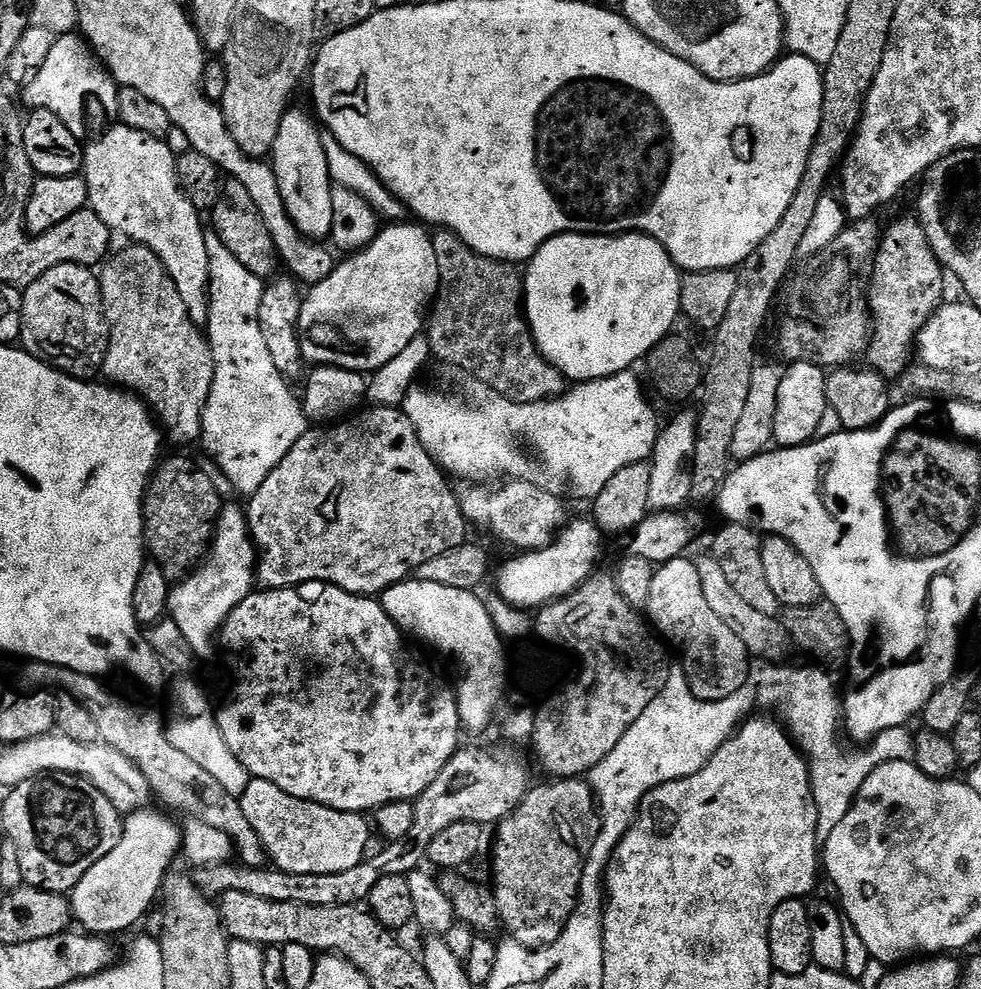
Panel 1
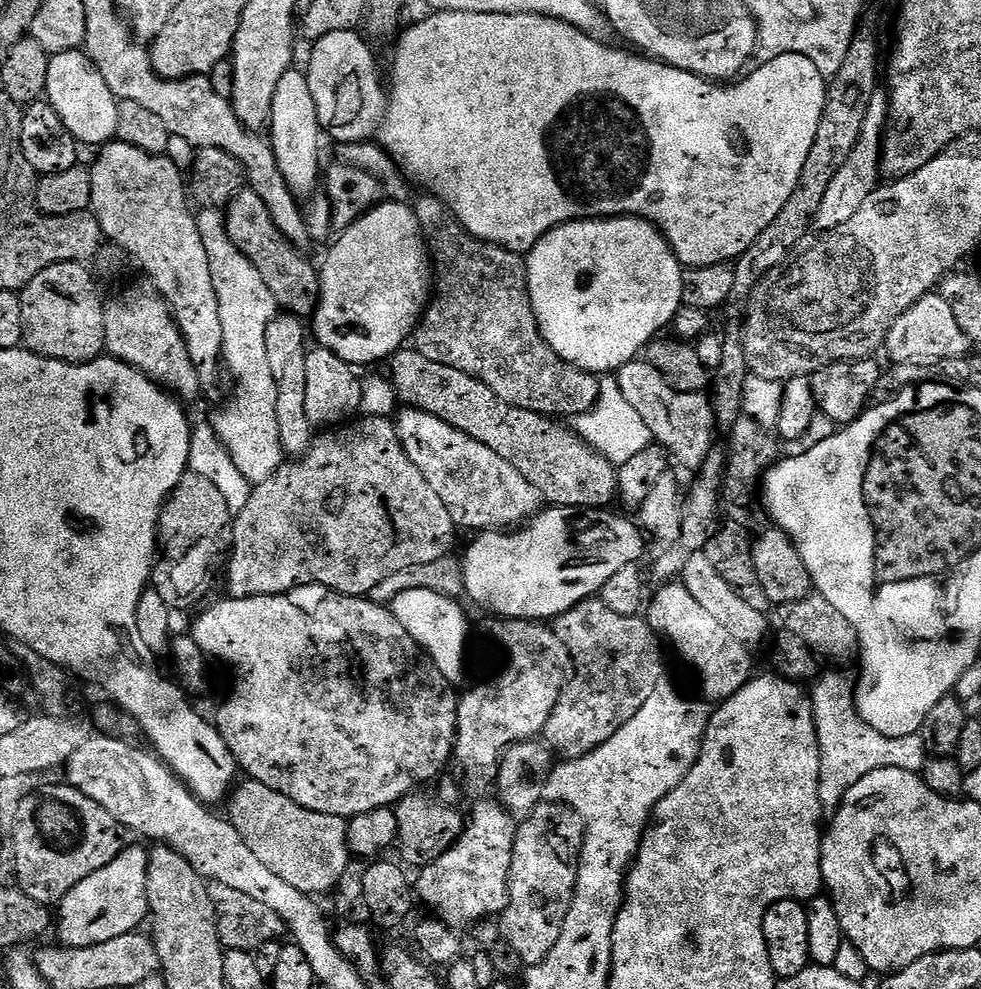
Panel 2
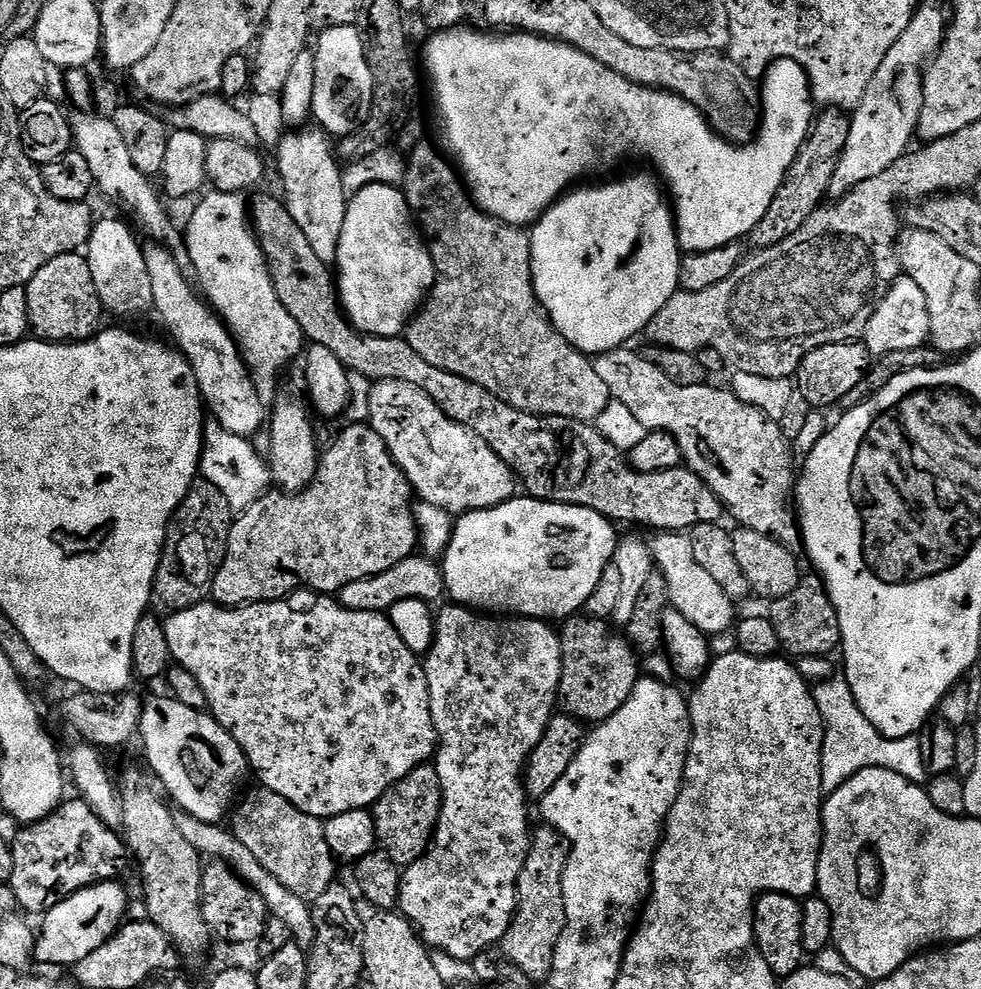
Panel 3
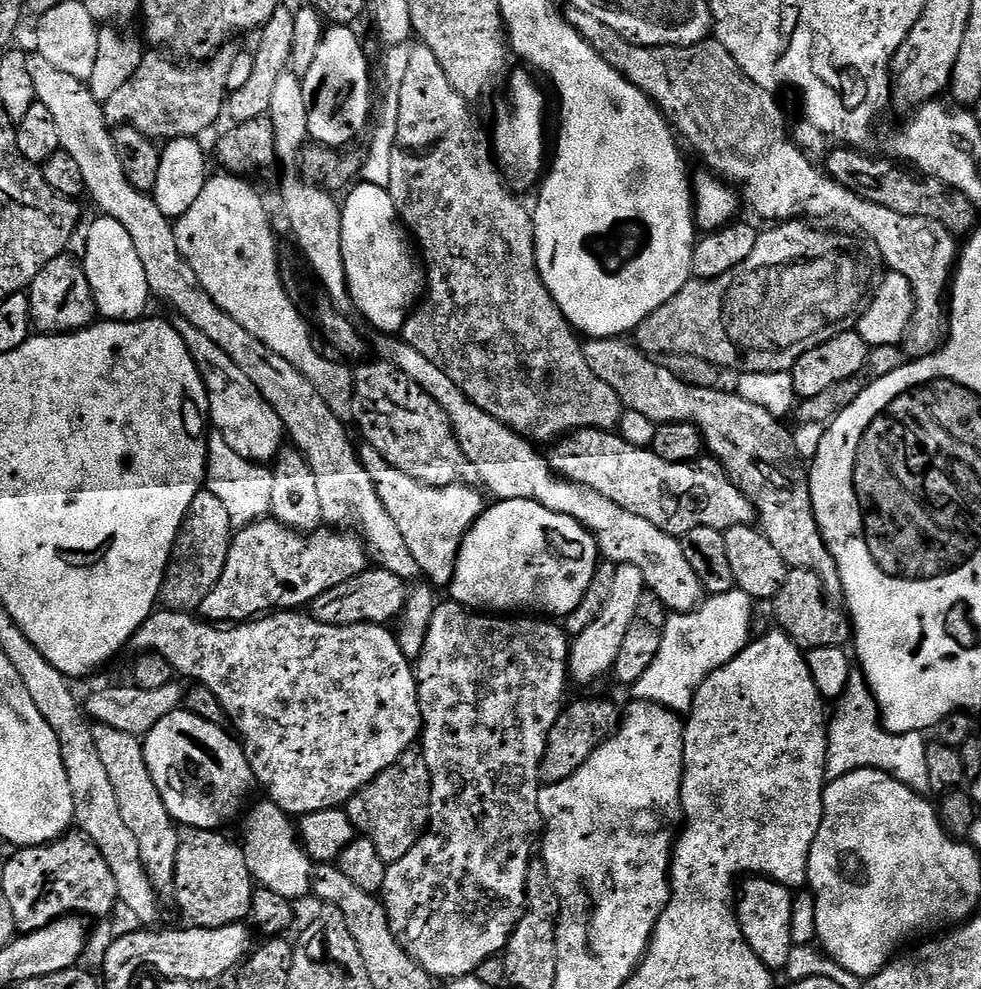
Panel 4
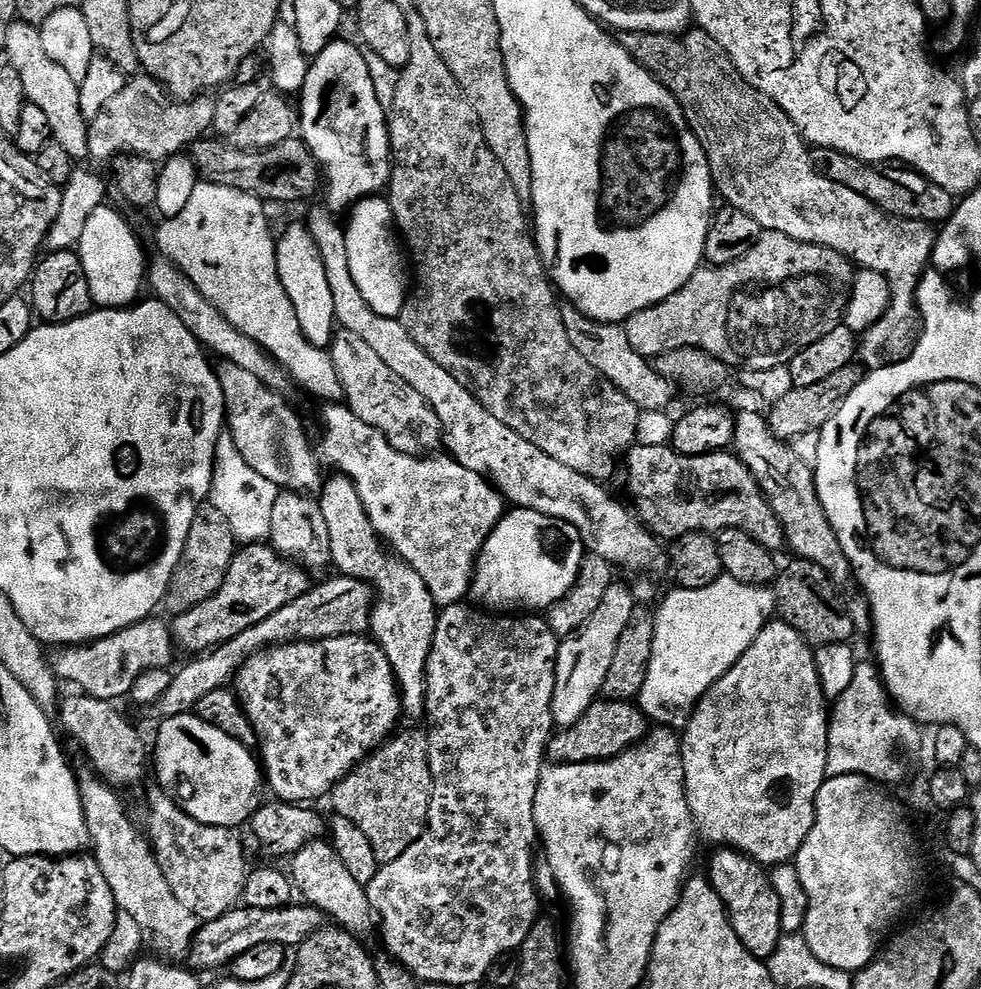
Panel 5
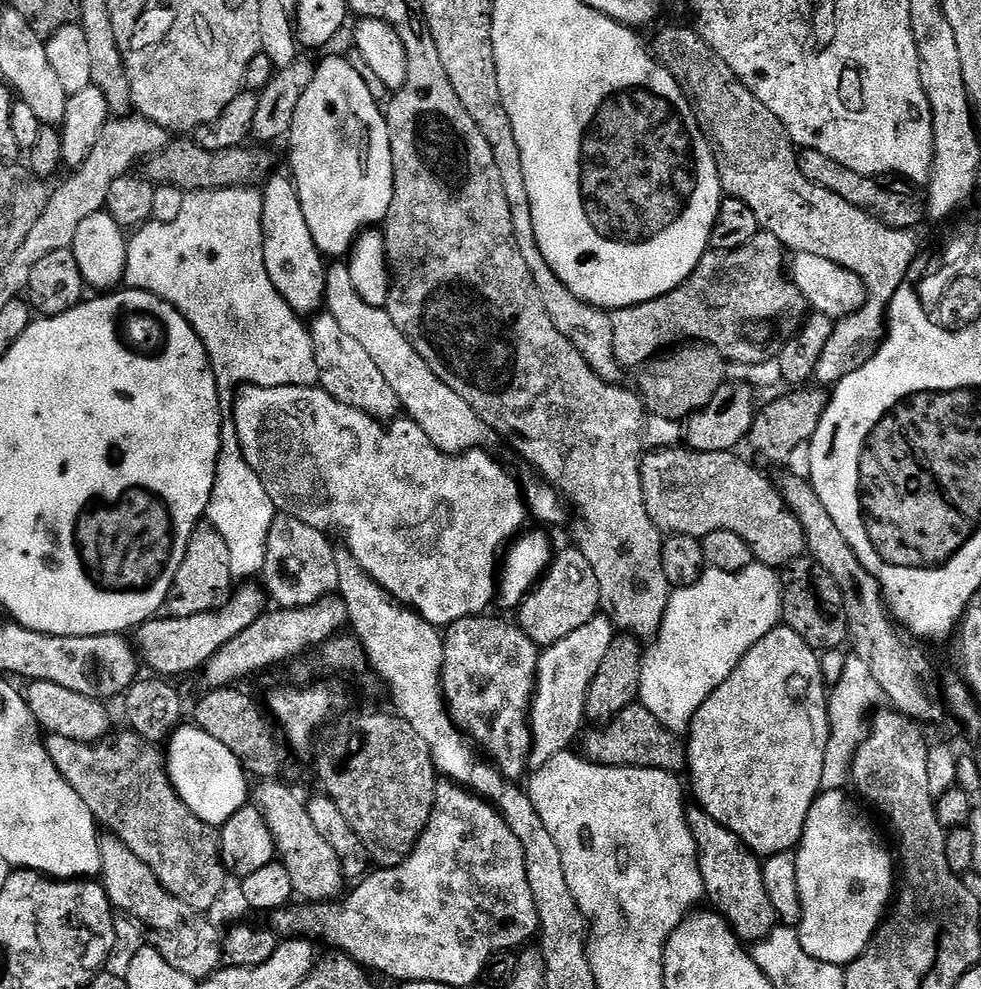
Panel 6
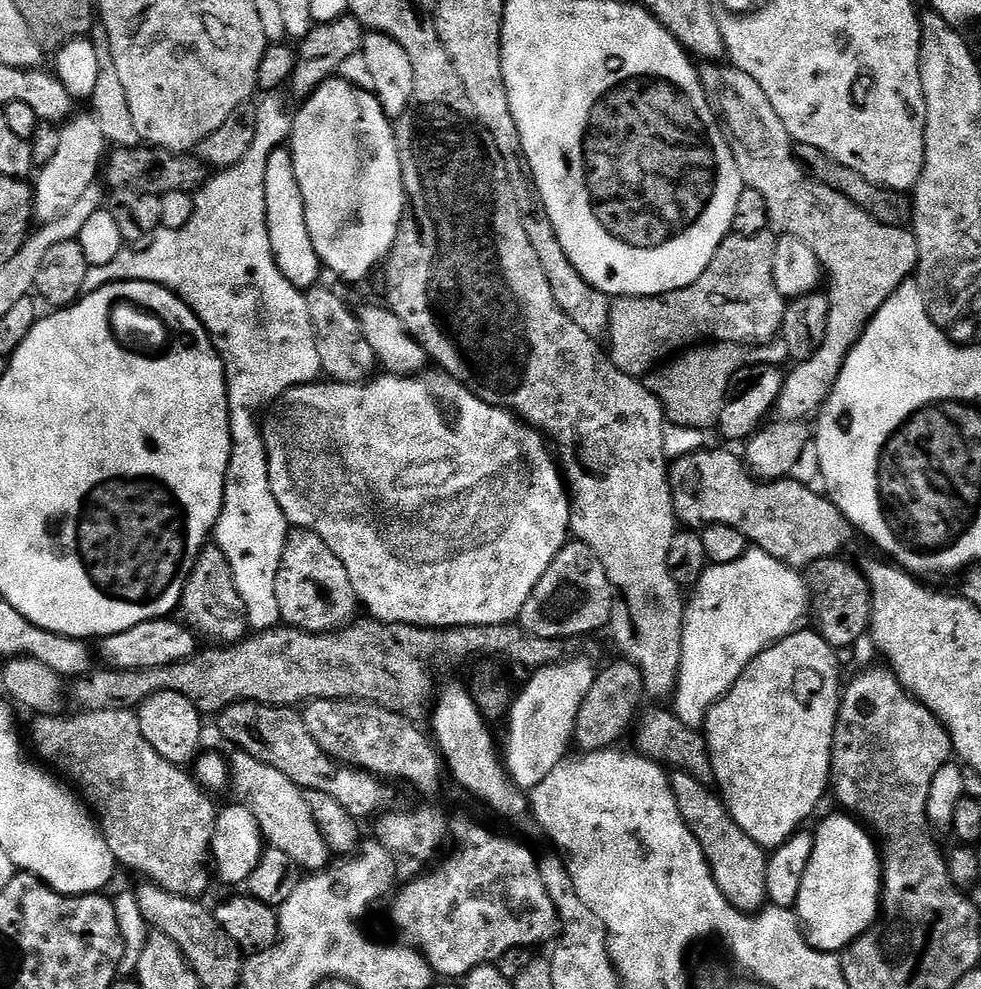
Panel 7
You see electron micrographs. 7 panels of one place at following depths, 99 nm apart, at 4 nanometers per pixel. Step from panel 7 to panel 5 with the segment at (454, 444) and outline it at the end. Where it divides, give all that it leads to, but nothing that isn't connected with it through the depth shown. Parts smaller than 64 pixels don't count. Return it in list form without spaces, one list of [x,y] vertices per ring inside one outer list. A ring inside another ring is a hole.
[[[227,362],[216,368],[224,395],[226,428],[233,436],[234,446],[245,462],[277,485],[280,490],[319,493],[324,487],[325,473],[320,473],[320,460],[308,441],[308,432],[300,416],[288,405],[288,396],[267,388],[254,374]],[[332,402],[325,408],[328,409],[324,412],[324,424],[328,429],[324,432],[324,456],[332,460],[337,473],[354,482],[376,535],[422,576],[422,582],[426,582],[436,605],[461,603],[472,591],[476,559],[480,557],[488,536],[496,529],[496,523],[504,517],[504,497],[485,477],[474,470],[466,470],[466,466],[447,454],[402,454],[390,446],[381,432],[366,426],[366,422],[362,422],[362,418],[355,416],[343,403]]]

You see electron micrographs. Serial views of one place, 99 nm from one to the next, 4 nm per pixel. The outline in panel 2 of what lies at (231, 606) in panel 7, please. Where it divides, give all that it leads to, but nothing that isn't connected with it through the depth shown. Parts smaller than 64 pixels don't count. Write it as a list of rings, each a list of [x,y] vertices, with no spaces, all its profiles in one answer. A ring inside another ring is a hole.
[[[185,472],[160,512],[158,559],[153,563],[150,581],[151,587],[166,598],[169,608],[179,610],[198,603],[200,596],[192,592],[196,588],[192,580],[202,579],[208,568],[216,572],[225,567],[230,552],[233,519],[218,487],[200,474]]]

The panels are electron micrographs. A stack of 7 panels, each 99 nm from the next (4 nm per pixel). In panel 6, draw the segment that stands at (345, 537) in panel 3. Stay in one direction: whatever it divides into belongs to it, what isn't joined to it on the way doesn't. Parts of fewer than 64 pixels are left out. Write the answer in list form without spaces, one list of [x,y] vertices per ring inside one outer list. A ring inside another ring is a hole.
[[[259,583],[248,584],[245,588],[237,587],[232,593],[232,599],[219,612],[194,614],[190,618],[168,616],[153,618],[141,624],[134,632],[134,644],[139,655],[153,668],[160,678],[176,678],[172,676],[188,676],[191,672],[199,673],[204,665],[218,654],[226,642],[238,638],[242,630],[254,626],[254,622],[266,611],[266,592]]]

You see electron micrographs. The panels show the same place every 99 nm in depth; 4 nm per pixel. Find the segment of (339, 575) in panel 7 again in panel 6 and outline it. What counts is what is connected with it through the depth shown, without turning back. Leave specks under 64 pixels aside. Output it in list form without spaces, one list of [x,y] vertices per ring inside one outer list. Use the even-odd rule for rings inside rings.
[[[277,515],[266,538],[266,558],[262,562],[262,584],[271,603],[273,600],[273,605],[281,608],[305,608],[324,596],[333,595],[339,589],[337,549],[332,548],[328,540],[331,539],[325,533],[314,526],[306,526],[306,522],[298,518]]]

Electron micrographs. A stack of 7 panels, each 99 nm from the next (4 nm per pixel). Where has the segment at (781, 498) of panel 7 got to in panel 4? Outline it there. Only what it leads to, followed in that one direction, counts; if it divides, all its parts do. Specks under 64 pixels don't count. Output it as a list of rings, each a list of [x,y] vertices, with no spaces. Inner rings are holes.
[[[579,428],[576,432],[557,439],[551,448],[552,453],[547,453],[546,459],[549,468],[556,475],[594,490],[602,494],[602,498],[610,498],[610,502],[622,506],[622,510],[630,510],[630,514],[646,518],[646,522],[658,526],[658,530],[671,536],[685,536],[690,530],[698,530],[698,526],[710,526],[724,533],[730,526],[757,523],[754,506],[746,498],[746,494],[742,494],[738,486],[734,486],[726,470],[714,458],[701,458],[683,464],[670,462],[658,458],[651,447],[639,448],[623,440],[615,431],[603,428]]]

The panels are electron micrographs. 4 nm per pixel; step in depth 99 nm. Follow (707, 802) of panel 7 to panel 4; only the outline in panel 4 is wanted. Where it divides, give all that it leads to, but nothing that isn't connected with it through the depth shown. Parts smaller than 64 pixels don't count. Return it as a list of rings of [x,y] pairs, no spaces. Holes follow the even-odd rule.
[[[749,875],[738,888],[736,917],[750,950],[758,954],[761,962],[773,970],[787,969],[794,947],[790,934],[790,918],[794,918],[793,889],[767,876]]]

